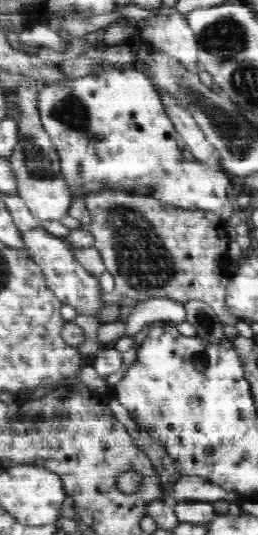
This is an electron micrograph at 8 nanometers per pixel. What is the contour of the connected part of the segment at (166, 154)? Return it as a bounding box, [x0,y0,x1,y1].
[37,65,233,221]

